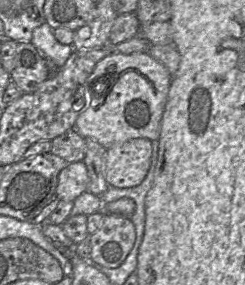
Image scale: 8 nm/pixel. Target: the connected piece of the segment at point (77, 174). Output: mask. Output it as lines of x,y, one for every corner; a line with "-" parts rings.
83,161
67,164
58,175
56,194
63,201
74,201
88,188
88,172

